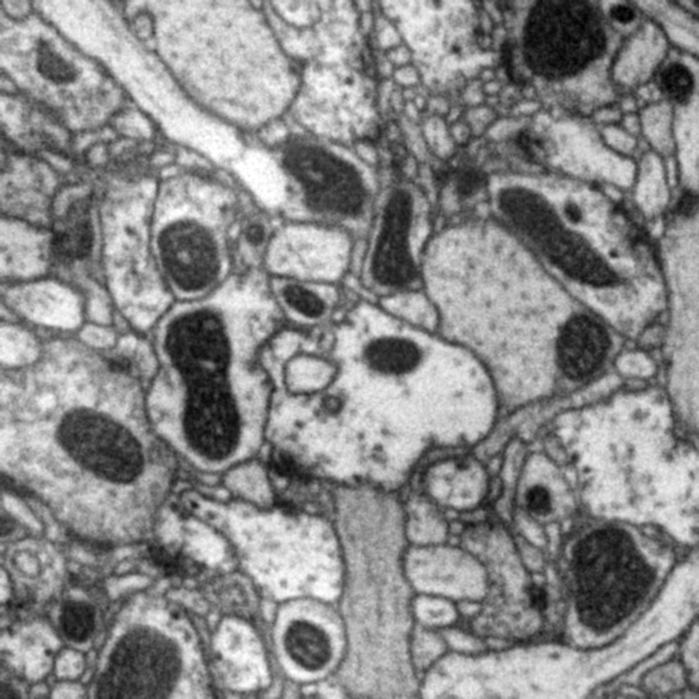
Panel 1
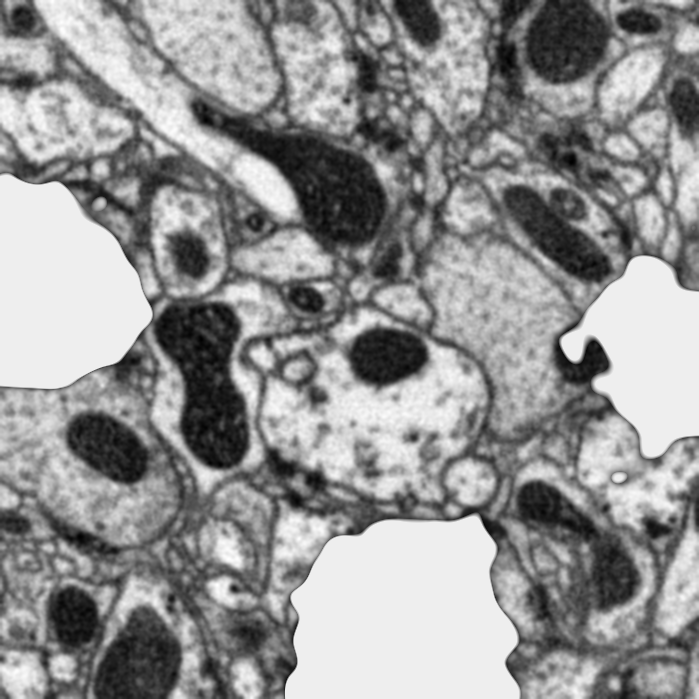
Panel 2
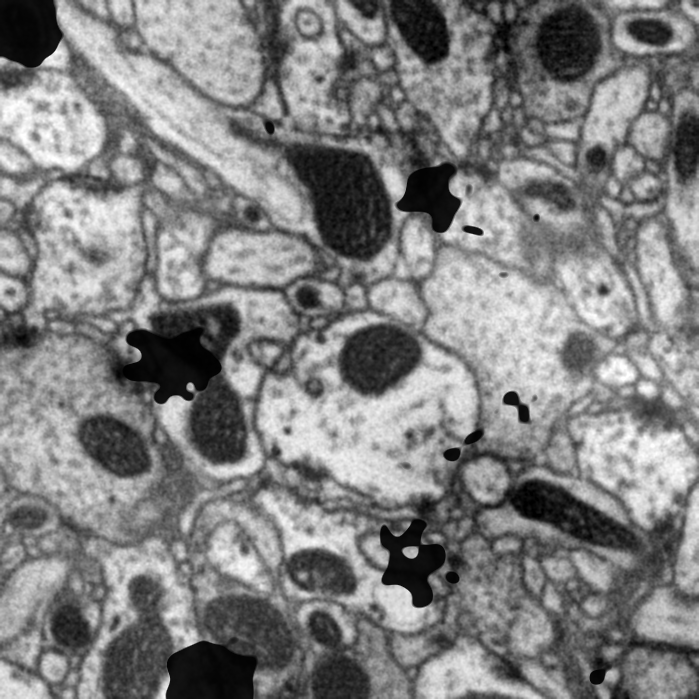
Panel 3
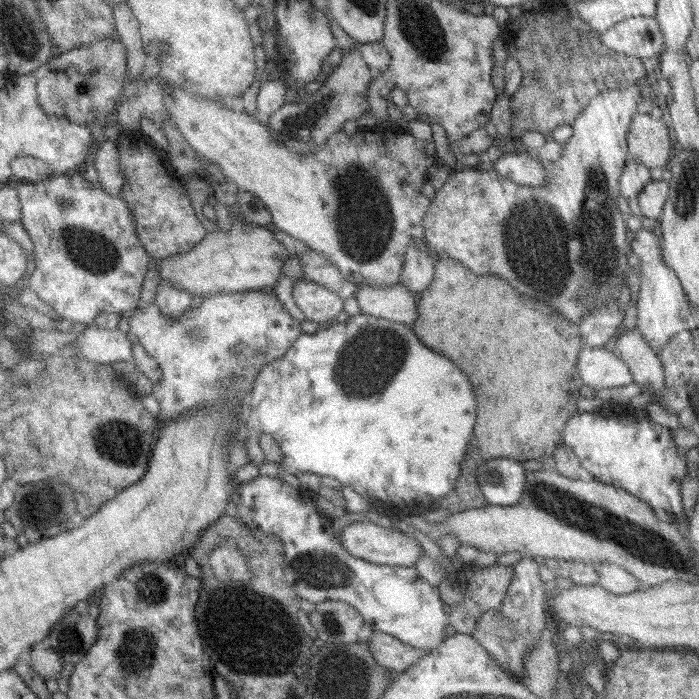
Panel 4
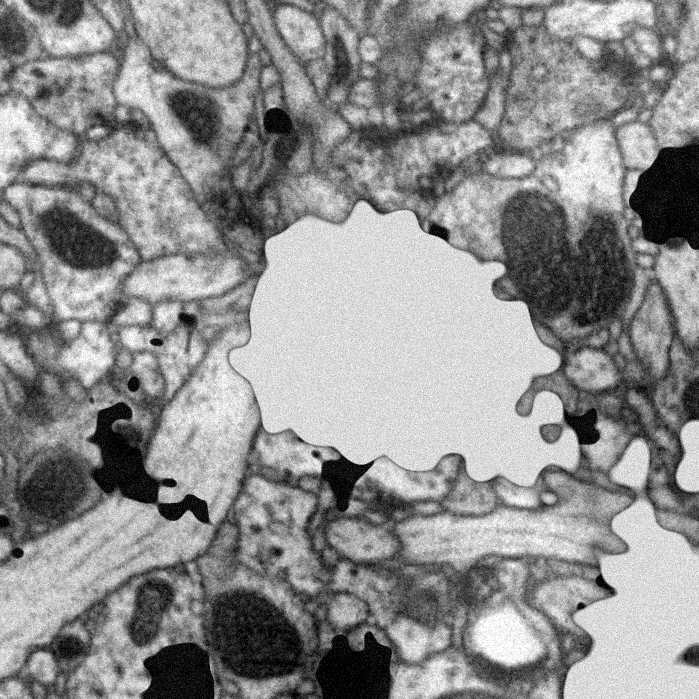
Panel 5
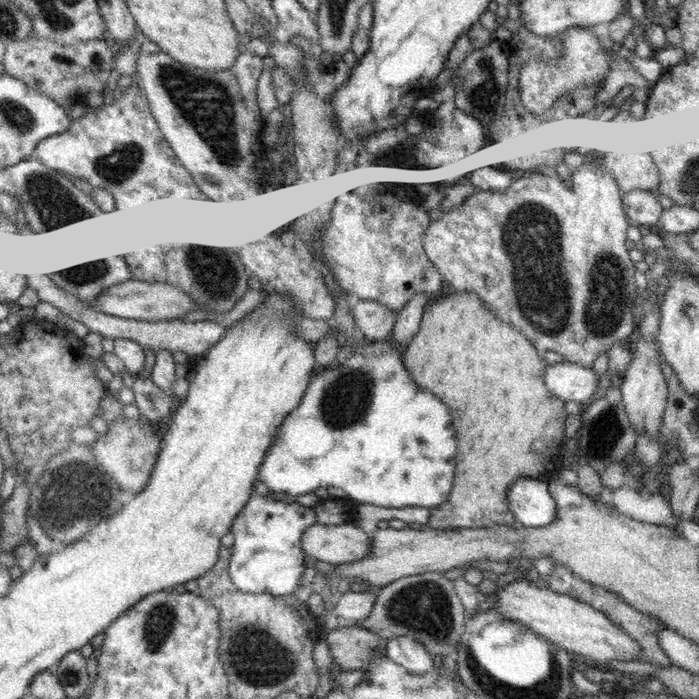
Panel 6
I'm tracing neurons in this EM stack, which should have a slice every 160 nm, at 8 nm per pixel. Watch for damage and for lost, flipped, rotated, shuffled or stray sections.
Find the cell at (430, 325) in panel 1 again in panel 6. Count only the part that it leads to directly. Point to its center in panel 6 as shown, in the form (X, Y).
(376, 323)

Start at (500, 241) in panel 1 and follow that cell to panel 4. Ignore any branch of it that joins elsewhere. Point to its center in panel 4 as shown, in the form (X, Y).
(520, 356)

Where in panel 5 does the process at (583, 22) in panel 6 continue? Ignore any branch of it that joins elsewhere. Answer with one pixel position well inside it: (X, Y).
(606, 22)

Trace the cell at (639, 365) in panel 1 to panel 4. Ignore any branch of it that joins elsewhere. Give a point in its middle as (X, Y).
(599, 369)

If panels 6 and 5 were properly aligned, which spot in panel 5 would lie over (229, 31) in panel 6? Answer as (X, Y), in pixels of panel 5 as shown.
(230, 35)

